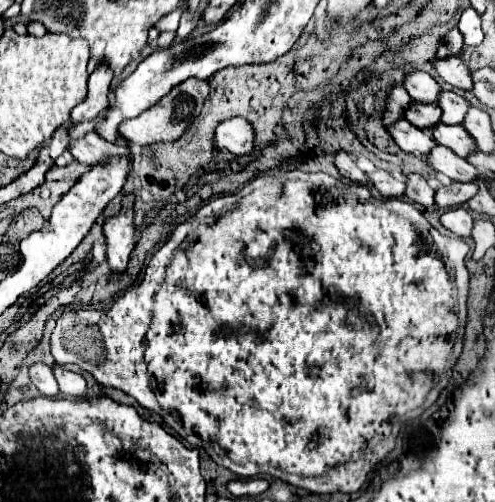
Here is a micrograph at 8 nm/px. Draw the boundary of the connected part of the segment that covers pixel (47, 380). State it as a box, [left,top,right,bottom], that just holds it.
[29,362,59,398]

